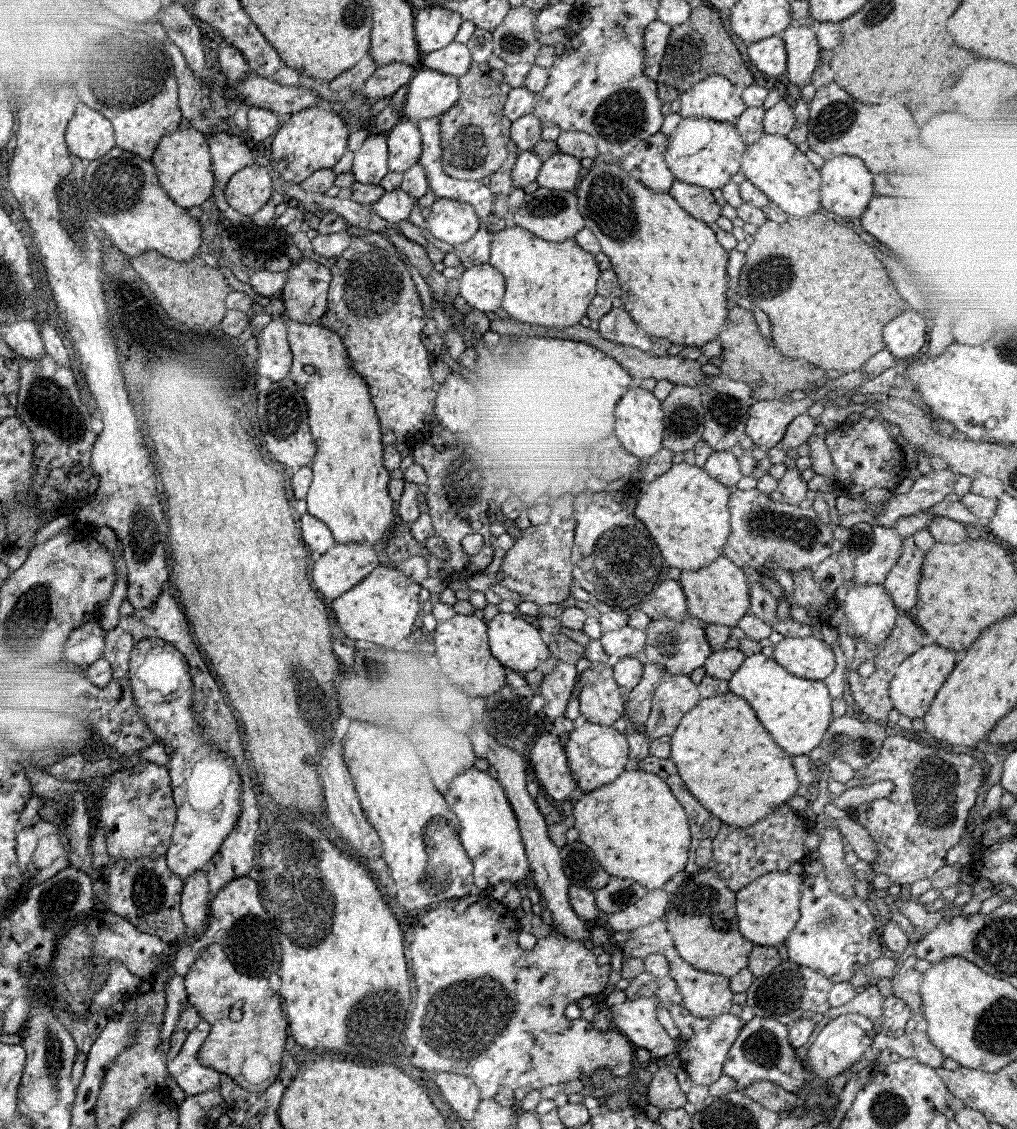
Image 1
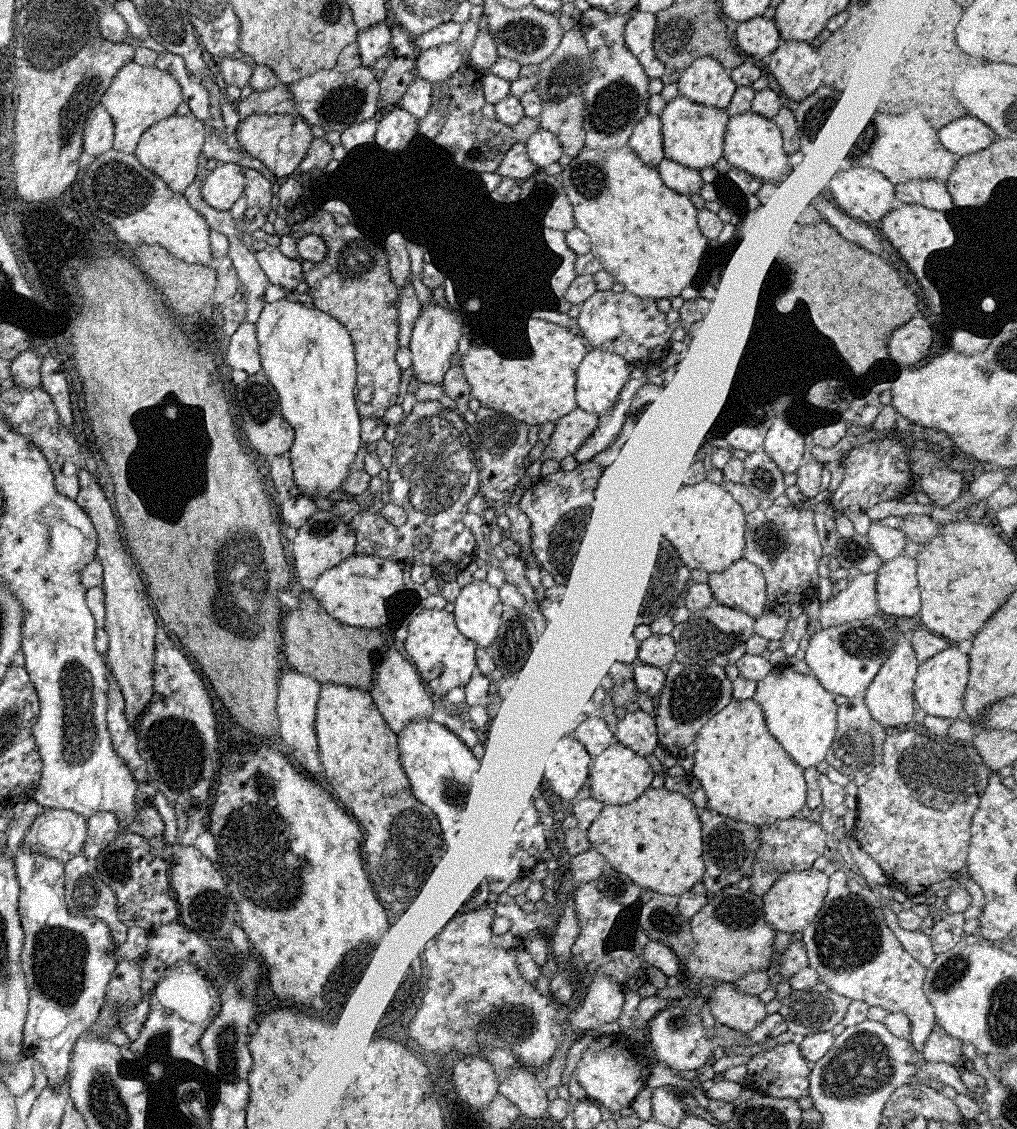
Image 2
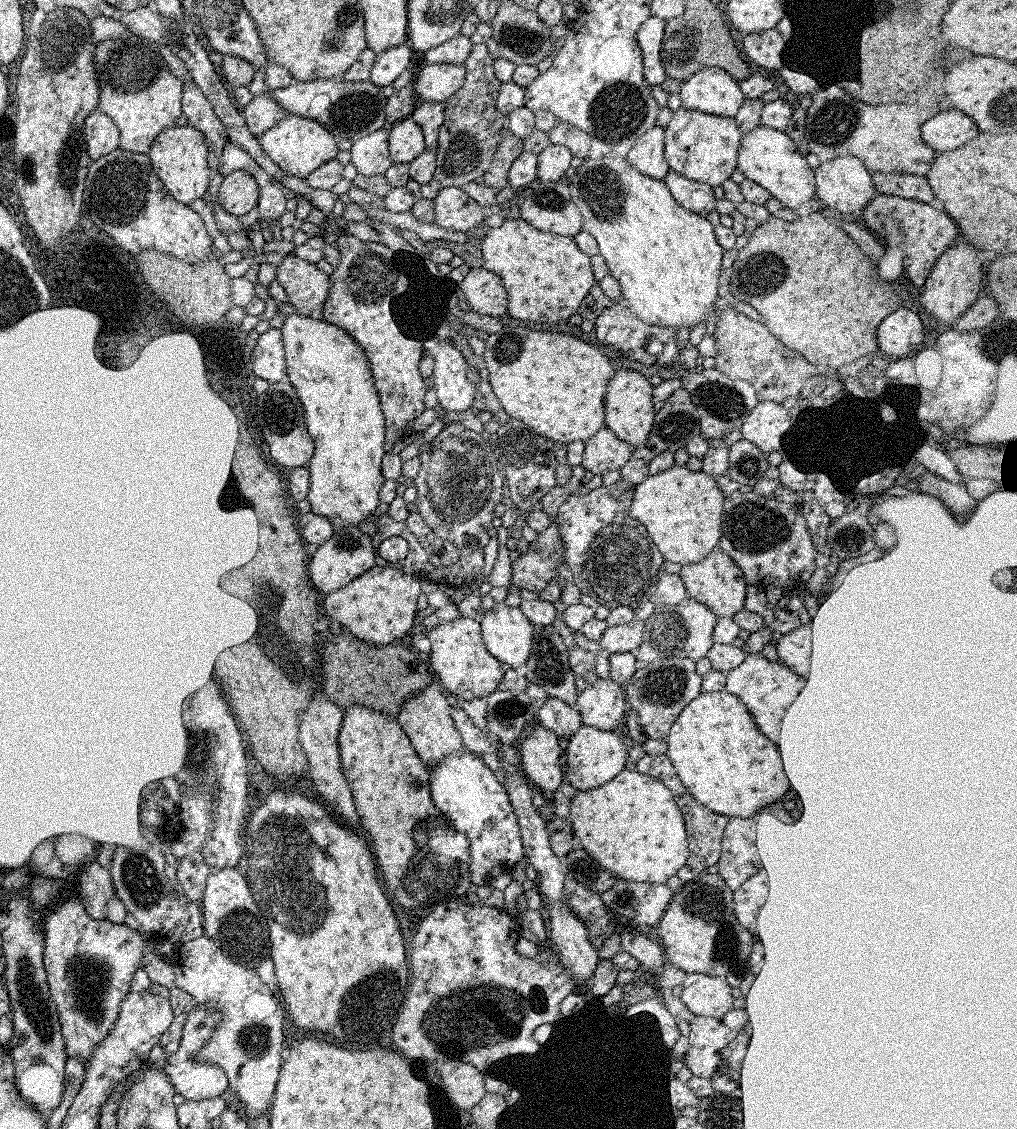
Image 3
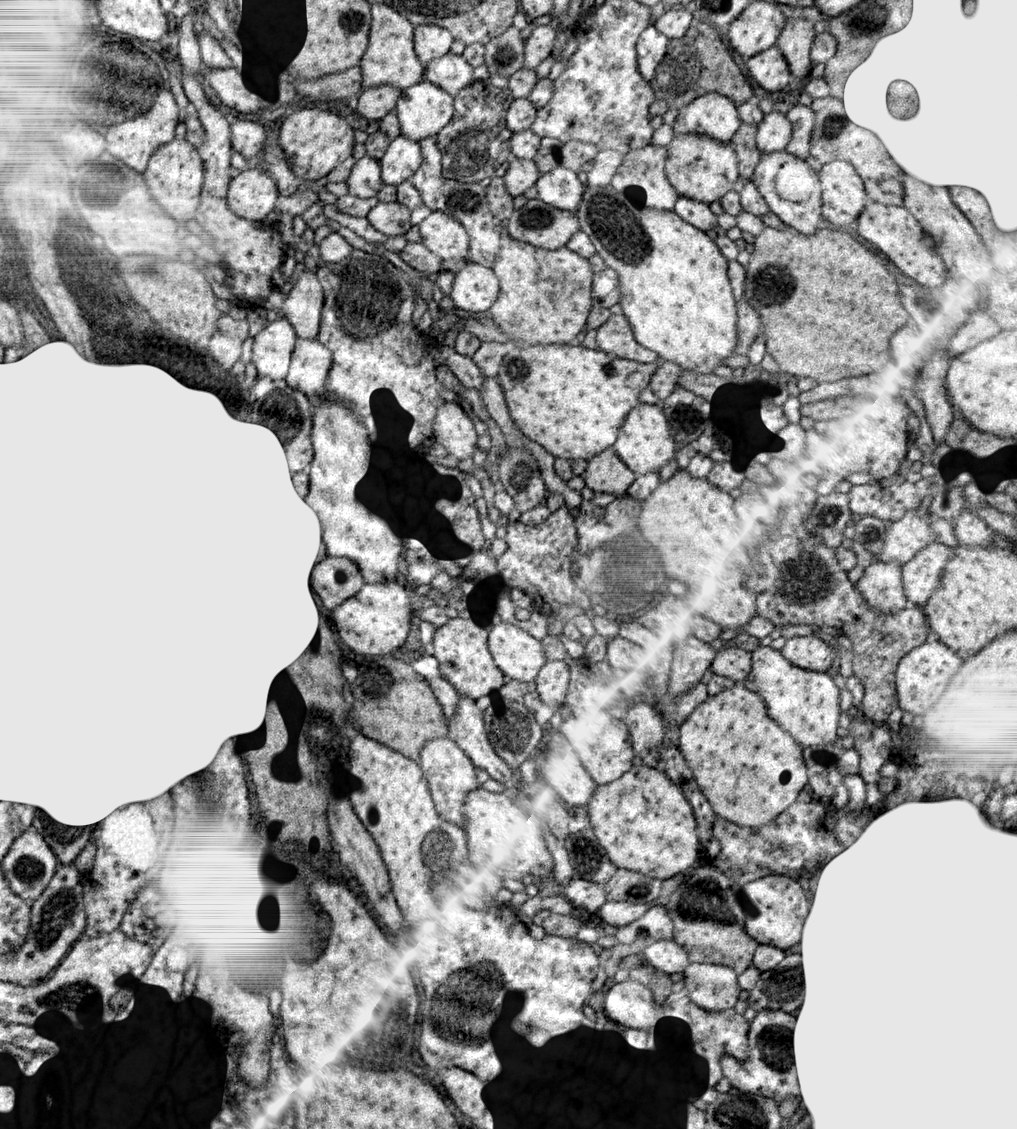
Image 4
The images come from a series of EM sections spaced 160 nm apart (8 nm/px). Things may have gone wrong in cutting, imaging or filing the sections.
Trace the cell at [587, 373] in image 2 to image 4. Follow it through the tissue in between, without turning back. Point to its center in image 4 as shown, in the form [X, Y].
[645, 441]

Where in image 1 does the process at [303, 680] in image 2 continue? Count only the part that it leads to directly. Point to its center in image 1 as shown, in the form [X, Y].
[344, 810]

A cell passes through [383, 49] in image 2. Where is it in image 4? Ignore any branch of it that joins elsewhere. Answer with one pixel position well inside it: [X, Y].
[375, 102]

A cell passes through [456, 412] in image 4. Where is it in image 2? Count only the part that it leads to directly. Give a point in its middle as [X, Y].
[435, 339]

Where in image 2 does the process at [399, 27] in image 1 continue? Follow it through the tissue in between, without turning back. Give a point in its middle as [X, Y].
[369, 6]

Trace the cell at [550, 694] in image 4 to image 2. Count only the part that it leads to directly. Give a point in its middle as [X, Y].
[595, 735]

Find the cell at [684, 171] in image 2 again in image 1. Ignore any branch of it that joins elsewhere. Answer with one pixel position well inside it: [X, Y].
[698, 202]

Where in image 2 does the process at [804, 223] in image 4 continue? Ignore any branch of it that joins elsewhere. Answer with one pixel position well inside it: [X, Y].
[750, 143]

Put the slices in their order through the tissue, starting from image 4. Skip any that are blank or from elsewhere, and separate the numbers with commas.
4, 1, 3, 2

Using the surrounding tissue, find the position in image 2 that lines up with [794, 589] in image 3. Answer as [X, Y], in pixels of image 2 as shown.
[816, 601]

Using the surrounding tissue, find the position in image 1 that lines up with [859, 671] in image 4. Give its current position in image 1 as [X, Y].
[854, 677]

